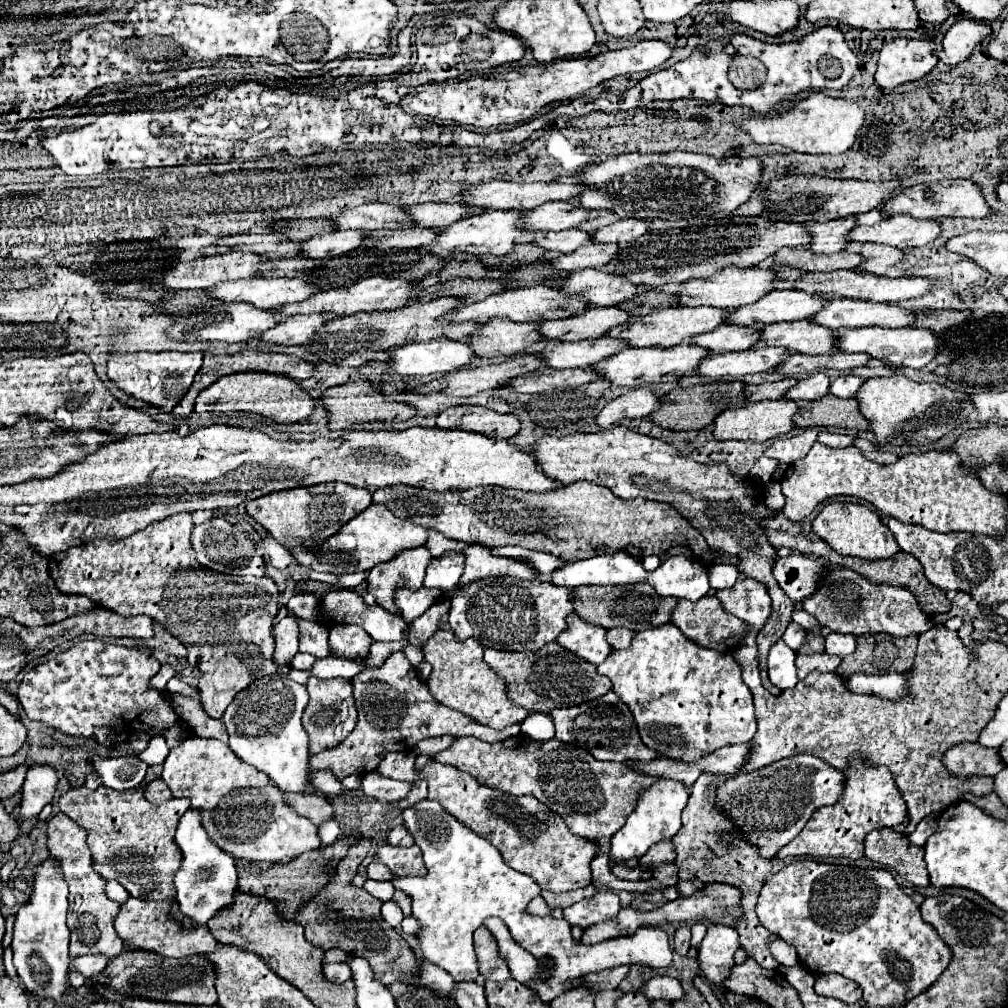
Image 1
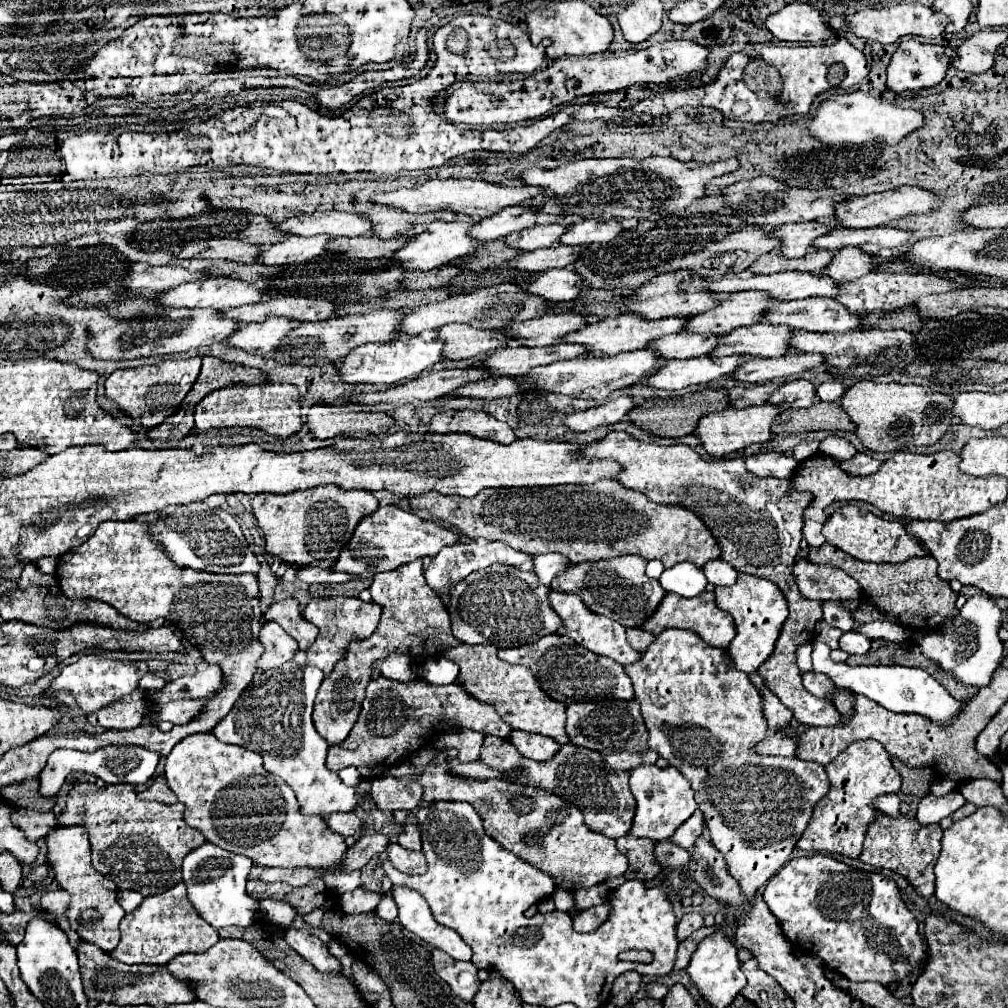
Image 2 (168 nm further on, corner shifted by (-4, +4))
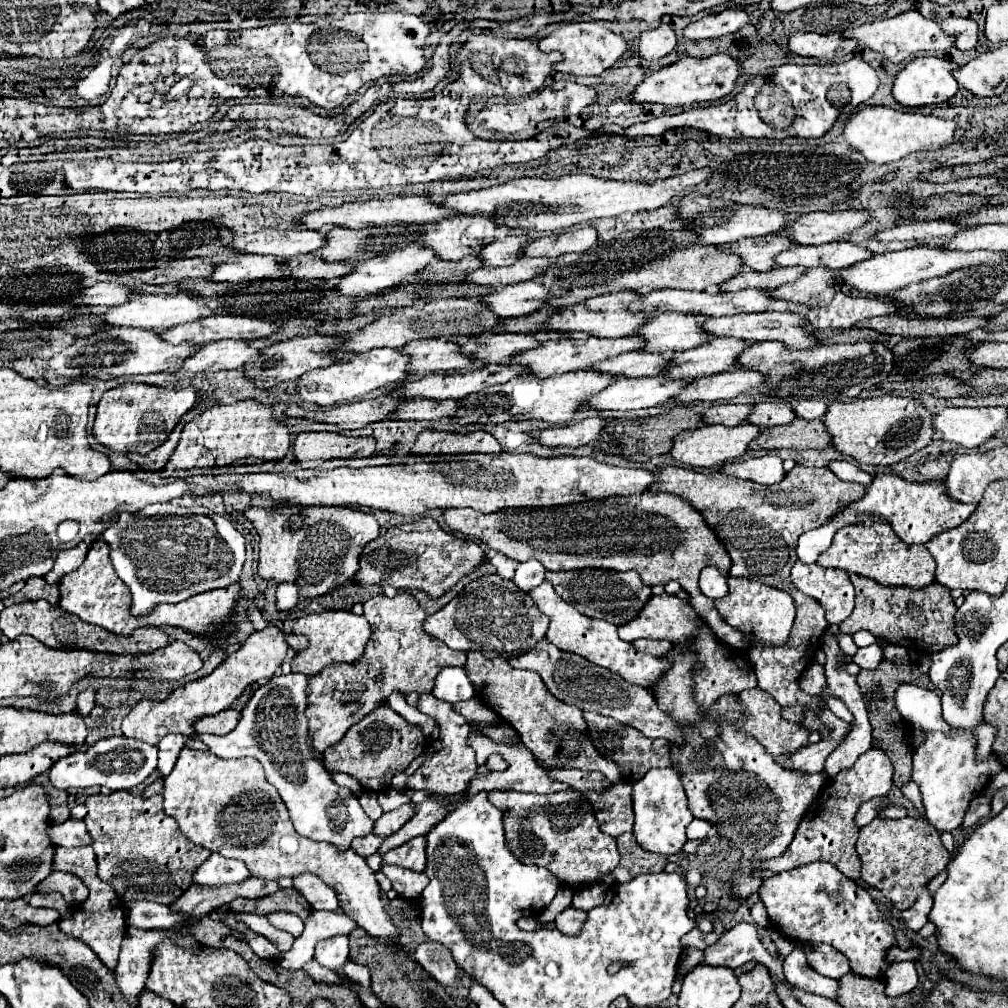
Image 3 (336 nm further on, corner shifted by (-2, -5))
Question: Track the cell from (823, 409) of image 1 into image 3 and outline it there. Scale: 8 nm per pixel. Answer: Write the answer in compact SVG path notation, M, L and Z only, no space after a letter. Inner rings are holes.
M796 419L788 425L762 427L760 435L750 443L750 449L826 449L832 445L832 437L824 429L824 421Z

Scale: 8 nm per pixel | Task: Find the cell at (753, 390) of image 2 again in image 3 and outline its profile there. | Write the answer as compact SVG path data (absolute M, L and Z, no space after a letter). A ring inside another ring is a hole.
M738 403L712 405L712 407L704 413L704 423L710 423L710 425L722 423L722 425L734 427L734 425L740 425L740 423L746 421L746 417L750 415L752 407L754 407L752 403L746 403L746 405L738 405Z

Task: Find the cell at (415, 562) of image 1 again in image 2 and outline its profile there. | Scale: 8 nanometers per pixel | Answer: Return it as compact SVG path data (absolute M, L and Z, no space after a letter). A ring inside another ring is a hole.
M422 560L404 564L394 572L384 572L384 574L380 572L378 576L374 576L370 594L376 596L376 604L382 606L382 618L378 628L370 638L354 642L354 646L348 648L348 654L336 664L330 676L324 678L316 696L314 726L330 746L342 742L356 724L356 716L364 700L364 690L372 680L372 664L376 660L382 660L388 654L396 652L420 664L428 658L440 656L446 648L460 644L460 640L452 636L450 618L442 600L438 598L436 592L430 590L430 586L424 580Z

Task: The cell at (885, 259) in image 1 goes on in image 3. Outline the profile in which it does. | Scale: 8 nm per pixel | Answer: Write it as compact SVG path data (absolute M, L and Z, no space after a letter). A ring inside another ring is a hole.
M808 269L800 279L770 291L770 295L776 299L822 307L832 301L832 297L836 295L838 289L840 289L840 285L836 285L836 271Z

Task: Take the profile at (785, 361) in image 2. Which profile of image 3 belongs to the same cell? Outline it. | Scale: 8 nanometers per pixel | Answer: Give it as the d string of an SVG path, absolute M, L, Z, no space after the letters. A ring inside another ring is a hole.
M734 369L726 373L716 373L708 377L700 377L692 381L674 401L692 403L692 401L720 401L720 399L732 399L740 393L746 393L748 389L760 387L766 383L768 377L762 373L750 371L750 369Z

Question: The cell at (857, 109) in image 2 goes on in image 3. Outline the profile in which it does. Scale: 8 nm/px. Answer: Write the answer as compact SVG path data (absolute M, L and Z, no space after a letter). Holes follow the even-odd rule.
M868 105L848 117L848 121L844 123L842 139L848 143L848 147L856 149L872 163L892 163L904 159L912 151L944 147L946 143L952 141L954 129L956 129L954 121L946 121L940 117L904 113L882 105Z

